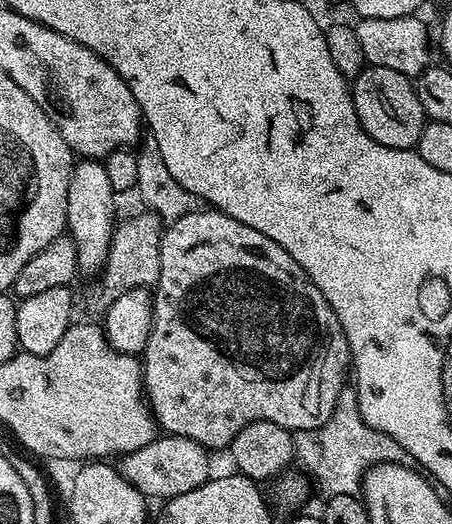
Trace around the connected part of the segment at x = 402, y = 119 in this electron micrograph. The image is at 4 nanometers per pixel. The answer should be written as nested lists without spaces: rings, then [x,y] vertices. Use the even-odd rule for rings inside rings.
[[[368,65],[361,76],[354,78],[351,98],[357,119],[369,139],[377,139],[377,143],[390,149],[415,149],[418,146],[425,118],[412,78],[389,71],[389,67]]]

